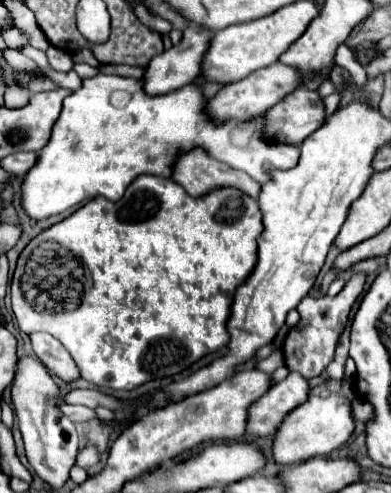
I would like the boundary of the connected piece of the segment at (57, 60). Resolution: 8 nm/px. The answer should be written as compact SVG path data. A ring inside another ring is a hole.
M49 47L47 49L47 57L49 57L49 63L55 71L71 71L73 67L73 59L69 53L57 49L57 47Z

